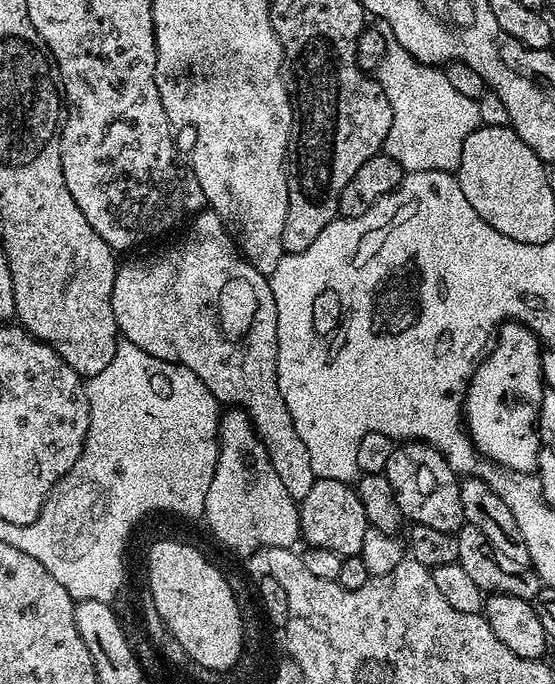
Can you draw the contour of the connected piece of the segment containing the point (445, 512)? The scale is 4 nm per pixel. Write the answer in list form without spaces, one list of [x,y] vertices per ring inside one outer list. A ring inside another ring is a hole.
[[[400,442],[393,447],[390,462],[386,462],[382,475],[388,479],[394,490],[394,498],[398,498],[400,515],[405,521],[422,526],[431,526],[433,530],[446,530],[450,533],[460,531],[464,522],[462,514],[462,498],[460,497],[460,480],[456,471],[448,465],[446,458],[434,446],[423,442]]]

